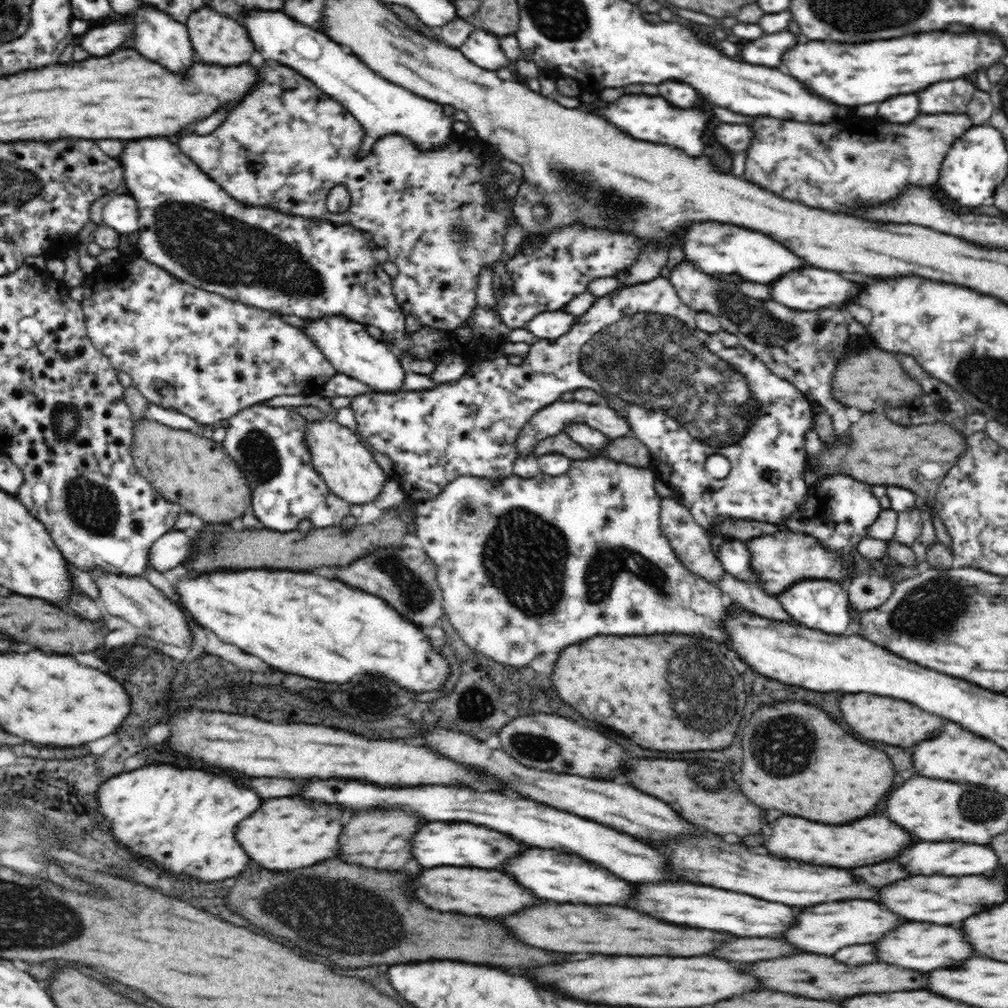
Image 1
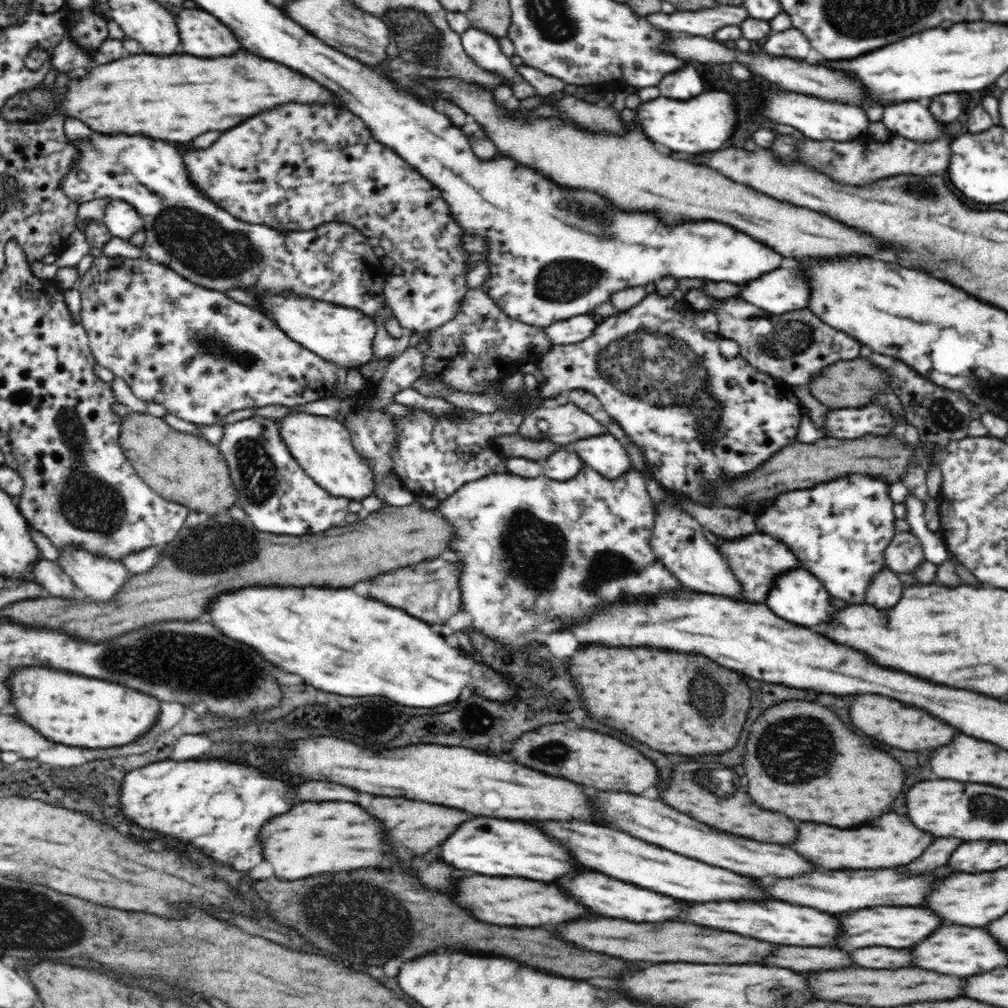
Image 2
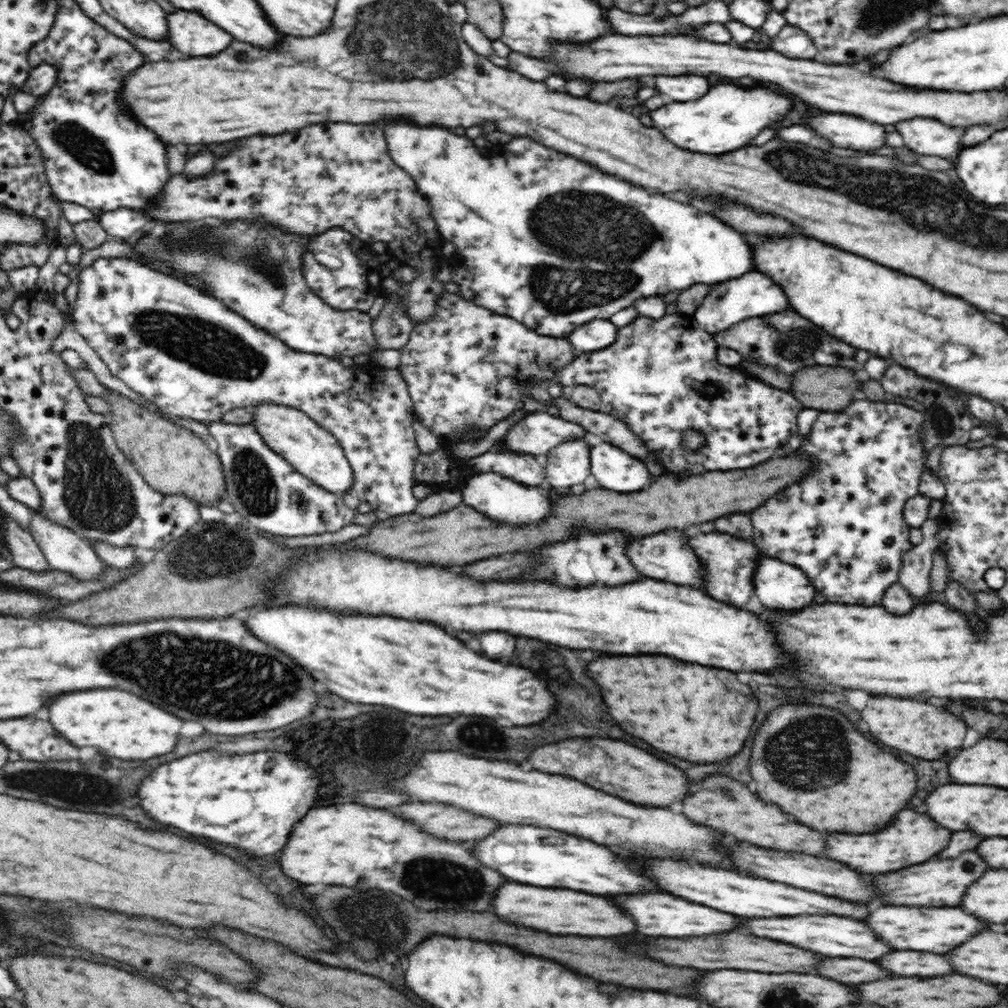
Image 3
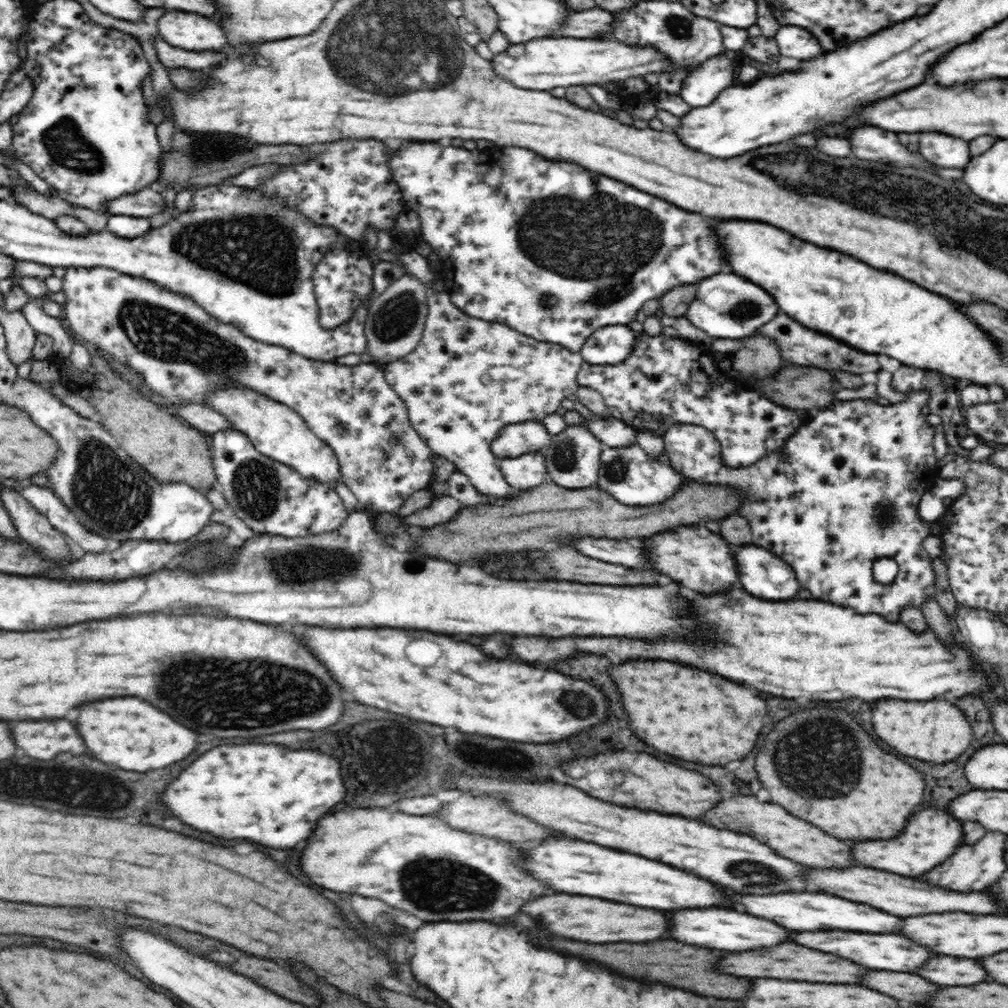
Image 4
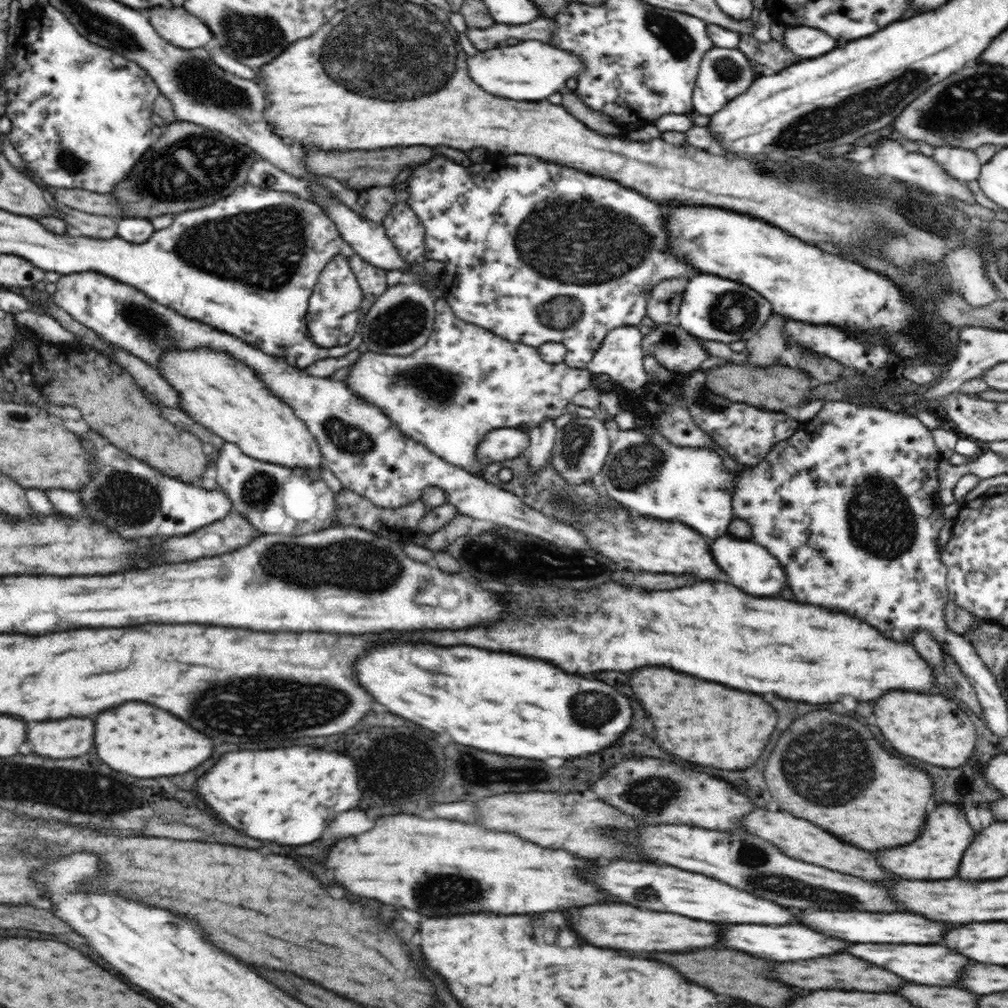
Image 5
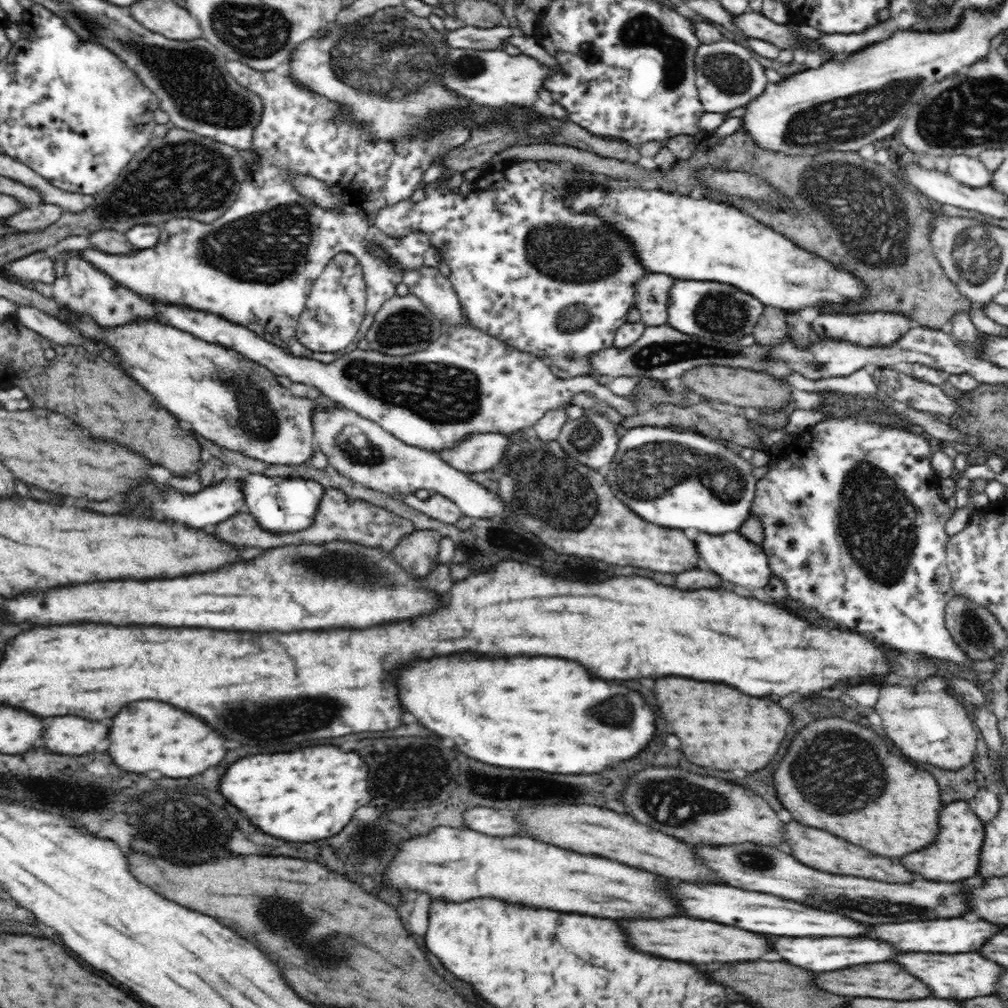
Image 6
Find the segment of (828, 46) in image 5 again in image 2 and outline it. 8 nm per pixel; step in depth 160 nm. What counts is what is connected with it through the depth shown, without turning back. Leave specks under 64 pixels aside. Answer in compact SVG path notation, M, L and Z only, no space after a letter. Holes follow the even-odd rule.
M792 27L780 34L772 34L768 38L768 42L762 48L766 54L778 56L778 58L796 58L796 60L804 60L812 46L808 42L808 38L804 38L802 31Z

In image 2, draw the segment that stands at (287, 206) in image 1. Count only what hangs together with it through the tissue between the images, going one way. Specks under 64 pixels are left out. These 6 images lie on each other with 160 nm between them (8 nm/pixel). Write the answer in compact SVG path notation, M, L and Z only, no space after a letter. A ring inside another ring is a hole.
M288 104L282 108L276 108L272 112L264 112L256 118L250 118L248 122L242 122L240 126L224 132L217 140L208 148L190 150L188 154L184 154L184 166L186 167L188 178L192 184L201 190L207 196L208 200L214 202L216 206L223 208L229 212L232 217L240 219L248 224L266 224L268 227L276 231L282 232L305 232L316 229L321 224L328 222L346 223L356 228L364 236L378 237L380 240L379 252L384 256L394 260L396 266L402 268L401 275L388 274L388 280L384 286L384 295L387 305L393 312L393 316L399 320L400 325L409 328L411 331L425 333L436 330L445 322L451 321L457 310L460 308L464 295L470 288L467 286L466 275L470 269L470 261L475 258L471 254L467 254L463 249L462 239L466 235L460 224L452 219L450 209L447 202L442 198L442 193L435 186L432 186L416 169L413 169L403 158L400 158L389 146L382 144L370 133L370 129L366 127L364 121L360 120L354 113L350 112L344 104L338 106L336 104Z

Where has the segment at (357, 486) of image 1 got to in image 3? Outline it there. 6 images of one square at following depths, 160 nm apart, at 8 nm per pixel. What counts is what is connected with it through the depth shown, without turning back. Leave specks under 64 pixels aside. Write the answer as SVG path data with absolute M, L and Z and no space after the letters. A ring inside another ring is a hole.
M272 403L251 406L251 422L270 450L287 460L293 468L328 492L344 496L353 485L354 473L343 448L333 434L318 426L301 410Z

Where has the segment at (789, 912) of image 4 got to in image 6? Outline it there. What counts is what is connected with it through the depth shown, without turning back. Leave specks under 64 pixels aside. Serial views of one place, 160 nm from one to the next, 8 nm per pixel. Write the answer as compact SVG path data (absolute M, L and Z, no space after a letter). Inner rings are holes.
M952 918L952 920L932 920L932 922L902 922L902 924L880 924L870 926L872 936L884 942L894 944L898 950L904 952L944 952L944 954L960 954L960 952L978 952L982 944L986 944L996 932L1004 930L1004 926L990 924L986 920L968 922L964 918Z

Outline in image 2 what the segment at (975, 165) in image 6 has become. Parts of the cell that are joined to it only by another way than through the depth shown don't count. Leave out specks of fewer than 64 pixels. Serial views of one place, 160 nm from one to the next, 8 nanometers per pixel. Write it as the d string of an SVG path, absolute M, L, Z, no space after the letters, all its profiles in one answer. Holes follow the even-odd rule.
M922 100L920 104L902 102L894 106L884 106L883 118L885 126L892 133L916 142L934 142L942 136L942 123L928 110L930 100Z

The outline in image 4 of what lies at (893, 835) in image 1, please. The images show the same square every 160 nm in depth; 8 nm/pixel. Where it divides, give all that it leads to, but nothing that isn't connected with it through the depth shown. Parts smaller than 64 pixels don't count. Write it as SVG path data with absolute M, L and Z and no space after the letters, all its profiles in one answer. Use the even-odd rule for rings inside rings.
M922 810L908 820L904 834L898 836L896 840L854 842L852 854L854 854L856 862L860 862L864 866L886 870L886 872L900 874L900 876L918 878L952 856L962 845L962 838L964 838L962 822L958 822L954 816L950 816L946 812L936 812L936 810Z

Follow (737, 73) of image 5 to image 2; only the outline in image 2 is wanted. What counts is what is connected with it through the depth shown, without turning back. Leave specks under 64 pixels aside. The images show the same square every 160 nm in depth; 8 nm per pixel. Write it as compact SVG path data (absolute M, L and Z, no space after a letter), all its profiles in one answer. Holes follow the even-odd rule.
M696 64L686 65L682 70L664 76L657 86L662 96L674 98L674 100L688 100L702 94L704 92L702 78L694 66Z

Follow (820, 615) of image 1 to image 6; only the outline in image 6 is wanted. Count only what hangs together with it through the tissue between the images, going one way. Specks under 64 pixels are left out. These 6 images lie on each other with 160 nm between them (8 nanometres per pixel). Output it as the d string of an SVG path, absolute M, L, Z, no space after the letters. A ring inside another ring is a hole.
M739 532L721 535L698 533L693 541L700 558L708 566L712 566L710 570L714 571L722 580L728 580L728 582L734 582L734 584L740 584L744 587L764 588L767 585L766 582L774 575L763 547L749 541Z

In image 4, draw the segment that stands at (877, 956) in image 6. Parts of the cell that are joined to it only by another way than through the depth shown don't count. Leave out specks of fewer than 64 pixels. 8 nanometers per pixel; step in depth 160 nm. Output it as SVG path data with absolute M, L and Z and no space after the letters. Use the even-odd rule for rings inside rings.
M678 910L670 912L668 916L674 924L672 938L696 946L730 950L730 952L746 952L746 950L760 950L790 942L790 930L778 926L776 922L756 918L750 914L738 914L734 910Z

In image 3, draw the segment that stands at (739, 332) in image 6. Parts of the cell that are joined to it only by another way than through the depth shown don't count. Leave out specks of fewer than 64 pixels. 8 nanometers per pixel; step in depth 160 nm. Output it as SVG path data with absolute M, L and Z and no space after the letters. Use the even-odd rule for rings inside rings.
M760 272L744 274L740 278L732 278L726 282L717 283L710 288L708 296L700 303L695 310L696 322L706 332L715 335L722 330L728 330L730 326L746 320L746 318L758 318L764 314L774 314L790 308L784 292L780 286L772 284L772 280Z

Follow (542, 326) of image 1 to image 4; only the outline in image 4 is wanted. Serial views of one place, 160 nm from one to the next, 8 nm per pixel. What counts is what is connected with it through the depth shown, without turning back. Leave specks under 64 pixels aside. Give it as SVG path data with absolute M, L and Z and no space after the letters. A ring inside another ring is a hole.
M624 325L600 326L582 346L581 358L588 364L620 364L635 350L636 332Z

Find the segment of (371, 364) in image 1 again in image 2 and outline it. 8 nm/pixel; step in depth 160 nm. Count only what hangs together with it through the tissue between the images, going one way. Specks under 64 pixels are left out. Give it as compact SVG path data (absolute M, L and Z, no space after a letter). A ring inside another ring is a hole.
M288 292L258 295L255 299L262 304L261 313L276 321L284 334L327 362L336 363L350 370L376 360L373 340L377 327L372 318L362 311Z

